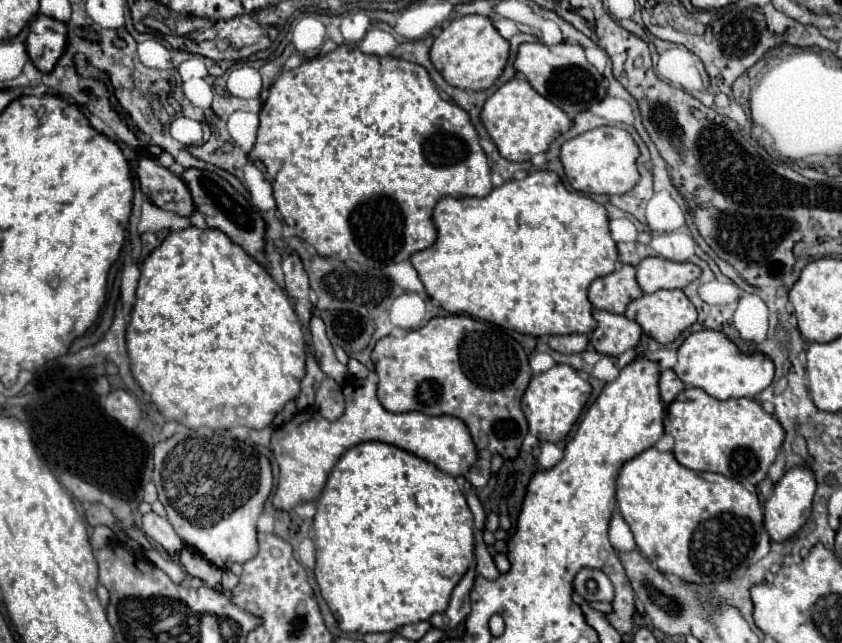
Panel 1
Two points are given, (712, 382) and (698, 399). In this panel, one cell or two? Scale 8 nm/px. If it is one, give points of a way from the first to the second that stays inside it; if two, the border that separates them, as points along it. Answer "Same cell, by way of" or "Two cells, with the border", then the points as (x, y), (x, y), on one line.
Two cells, with the border (686, 387), (701, 388), (709, 396), (722, 401), (730, 400), (731, 398), (756, 398)

